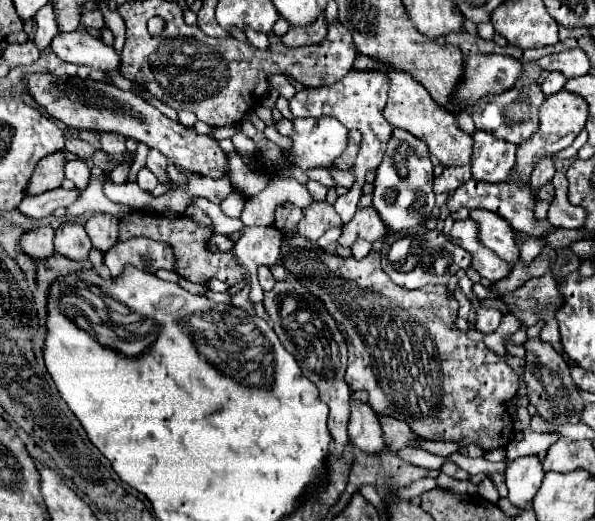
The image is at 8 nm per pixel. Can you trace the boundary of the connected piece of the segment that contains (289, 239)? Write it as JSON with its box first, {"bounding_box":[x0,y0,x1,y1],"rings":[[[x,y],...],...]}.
{"bounding_box":[281,231,519,449],"rings":[[[281,231],[283,233],[283,245],[281,245],[281,263],[283,267],[297,277],[297,281],[301,285],[305,285],[305,289],[315,295],[323,307],[327,309],[327,313],[335,319],[339,331],[343,333],[347,345],[349,345],[349,365],[347,365],[347,375],[345,375],[345,381],[347,385],[353,389],[353,391],[359,391],[359,389],[365,389],[369,393],[369,405],[375,413],[379,415],[389,415],[389,417],[395,417],[395,419],[401,419],[405,421],[413,433],[421,435],[423,439],[431,439],[431,441],[455,441],[459,445],[479,445],[483,449],[497,449],[497,447],[505,447],[509,441],[511,441],[511,415],[505,413],[505,401],[509,401],[517,391],[519,391],[519,377],[517,373],[505,363],[503,357],[495,355],[491,349],[485,347],[485,343],[475,343],[471,341],[463,331],[459,331],[455,327],[455,319],[457,319],[457,301],[455,299],[447,299],[447,289],[445,285],[427,285],[423,289],[417,289],[417,291],[409,291],[405,287],[399,287],[395,285],[389,275],[381,269],[381,263],[379,263],[379,251],[369,251],[367,257],[363,259],[355,259],[355,257],[339,257],[335,253],[327,253],[323,251],[315,241],[299,235],[299,233],[287,233],[287,231]]]}

